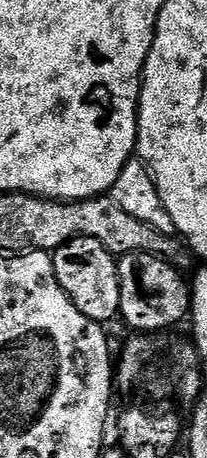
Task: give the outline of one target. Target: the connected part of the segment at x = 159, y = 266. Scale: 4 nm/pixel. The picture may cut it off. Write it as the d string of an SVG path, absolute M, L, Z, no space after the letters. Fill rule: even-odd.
M129 253L118 256L121 305L119 315L135 333L159 333L175 327L188 318L191 310L191 288L183 280L184 272L166 259L149 253Z

